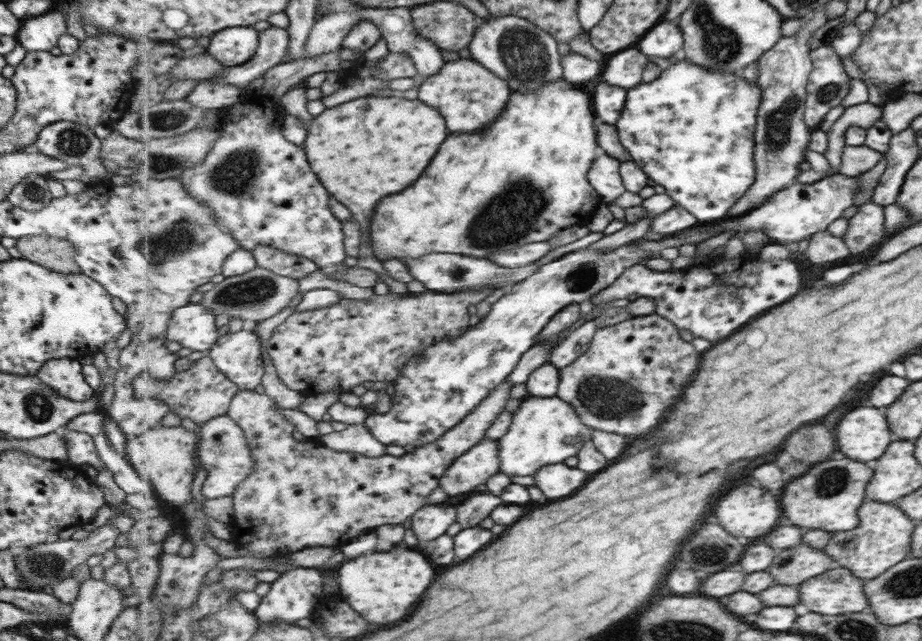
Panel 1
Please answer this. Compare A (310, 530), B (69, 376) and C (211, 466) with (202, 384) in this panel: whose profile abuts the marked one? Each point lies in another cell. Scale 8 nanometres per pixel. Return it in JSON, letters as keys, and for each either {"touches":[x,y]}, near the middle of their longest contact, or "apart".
{"A":{"touches":[232,402]},"B":"apart","C":{"touches":[213,417]}}

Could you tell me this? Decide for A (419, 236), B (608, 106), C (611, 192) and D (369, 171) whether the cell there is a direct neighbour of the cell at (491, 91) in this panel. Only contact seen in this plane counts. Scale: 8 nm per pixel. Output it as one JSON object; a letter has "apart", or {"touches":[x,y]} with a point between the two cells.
{"A":{"touches":[491,123]},"B":"apart","C":"apart","D":{"touches":[436,109]}}

